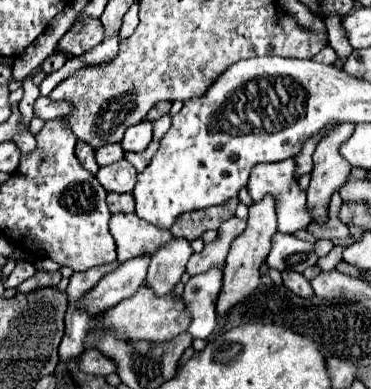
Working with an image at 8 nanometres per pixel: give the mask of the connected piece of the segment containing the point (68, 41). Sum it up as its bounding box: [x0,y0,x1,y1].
[58,20,104,56]

